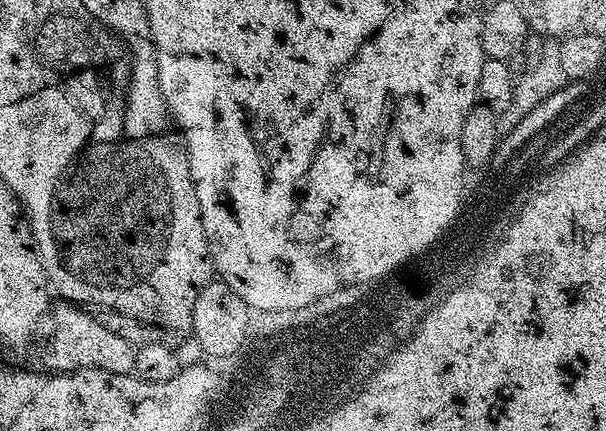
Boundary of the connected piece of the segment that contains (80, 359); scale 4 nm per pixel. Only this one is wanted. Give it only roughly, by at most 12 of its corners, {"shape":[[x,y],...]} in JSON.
{"shape":[[53,303],[34,349],[49,373],[131,376],[137,345]]}

